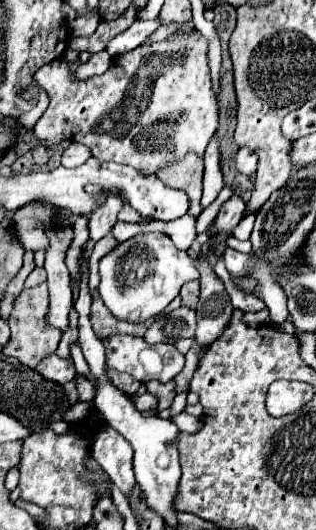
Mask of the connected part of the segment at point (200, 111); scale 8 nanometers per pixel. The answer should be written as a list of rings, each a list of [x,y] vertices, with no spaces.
[[[192,32],[192,34],[174,34],[170,40],[164,40],[164,42],[154,42],[150,46],[138,46],[136,50],[124,54],[124,56],[118,56],[112,60],[108,72],[100,74],[100,76],[92,76],[84,82],[76,80],[74,74],[70,72],[70,66],[66,66],[68,62],[64,58],[58,58],[56,62],[50,62],[48,66],[42,66],[38,72],[36,72],[36,84],[40,88],[44,88],[50,96],[50,106],[48,110],[42,114],[42,118],[38,120],[38,124],[34,126],[34,134],[40,142],[48,144],[48,146],[56,146],[56,144],[62,144],[62,142],[78,142],[78,144],[84,144],[92,150],[92,156],[102,160],[102,162],[118,162],[118,164],[128,164],[128,166],[134,166],[136,170],[140,170],[142,174],[154,174],[160,166],[172,162],[174,158],[182,158],[188,150],[196,150],[196,154],[204,156],[204,150],[212,138],[212,134],[216,132],[218,128],[218,104],[216,104],[216,98],[214,98],[214,92],[212,92],[212,84],[210,84],[210,74],[208,74],[208,46],[206,46],[206,40],[204,36],[200,36],[200,32]]]

